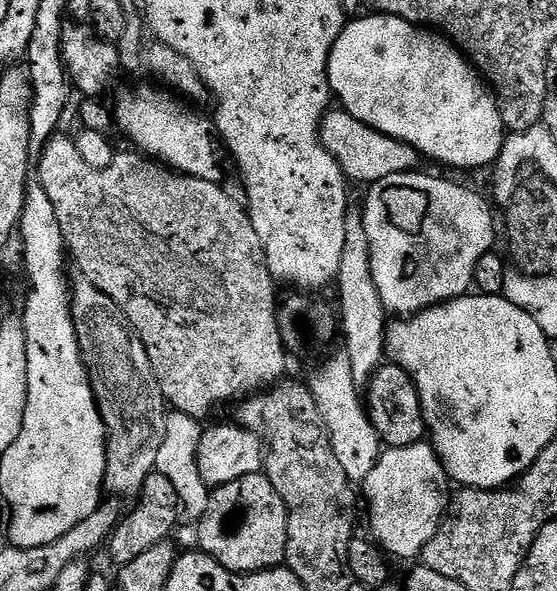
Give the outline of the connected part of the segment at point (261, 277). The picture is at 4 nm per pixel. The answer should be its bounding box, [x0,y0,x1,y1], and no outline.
[36,138,288,422]

